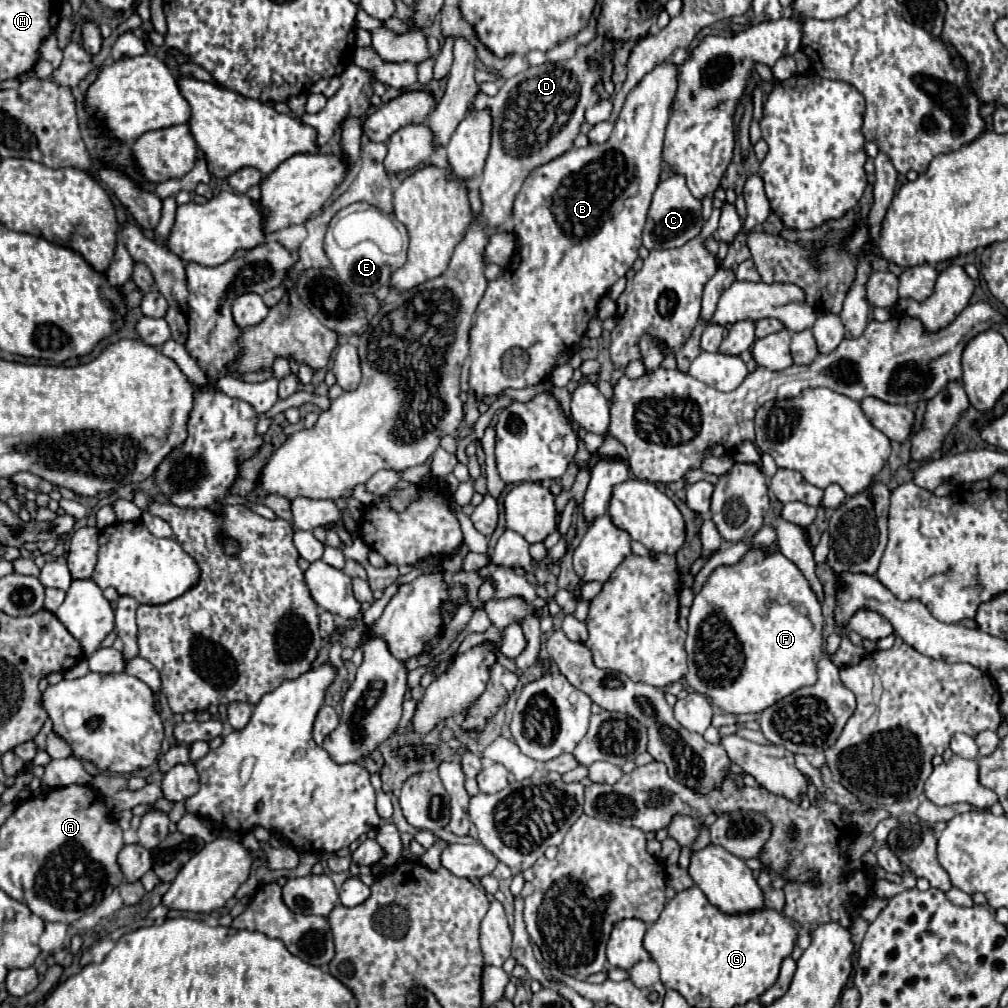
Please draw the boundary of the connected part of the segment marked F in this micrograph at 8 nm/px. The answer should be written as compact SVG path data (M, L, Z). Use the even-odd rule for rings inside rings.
M751 550L739 564L717 568L695 596L685 650L689 656L685 682L691 690L709 696L715 706L729 714L763 712L791 692L817 682L817 660L823 656L821 604L799 568L781 552L765 556Z

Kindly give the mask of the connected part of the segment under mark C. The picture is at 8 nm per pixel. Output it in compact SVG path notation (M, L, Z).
M671 174L669 178L661 180L655 194L653 202L647 214L647 224L643 228L643 246L647 250L669 250L669 248L679 248L691 238L695 238L701 228L703 228L703 204L697 200L685 182L685 176L681 174Z

